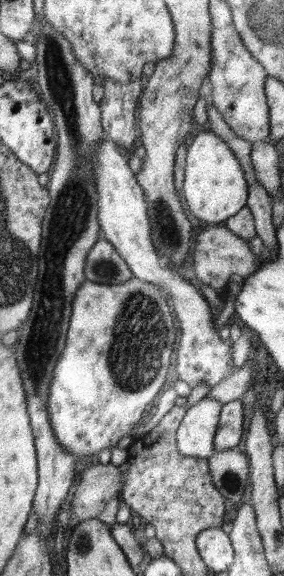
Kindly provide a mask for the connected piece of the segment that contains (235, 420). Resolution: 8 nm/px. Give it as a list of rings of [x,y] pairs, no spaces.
[[[241,400],[222,405],[214,439],[214,451],[236,448],[243,437],[243,404]]]

